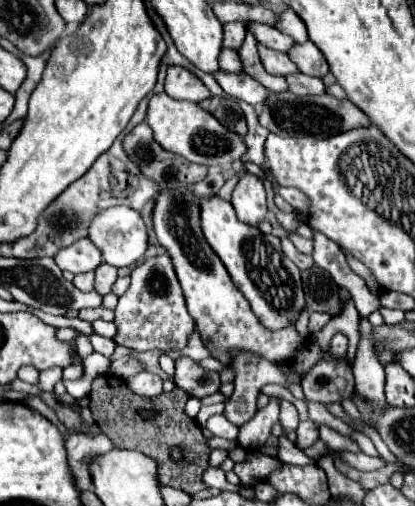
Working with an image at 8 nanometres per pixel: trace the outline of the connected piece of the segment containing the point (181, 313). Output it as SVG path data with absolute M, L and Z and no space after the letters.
M167 253L151 257L133 269L131 287L119 297L115 307L115 325L119 333L113 341L133 351L181 351L189 343L189 337L195 331L195 321L185 307L183 291Z

